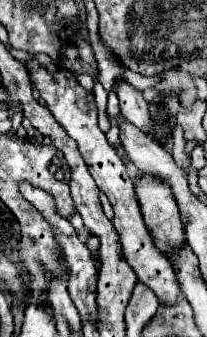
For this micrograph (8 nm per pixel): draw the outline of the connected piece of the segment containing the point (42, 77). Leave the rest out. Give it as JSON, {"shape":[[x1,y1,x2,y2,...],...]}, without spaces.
{"shape":[[28,62,26,68,30,70,30,78,32,78,34,86,40,90,40,96,46,100,46,108,52,112,56,122,68,132,68,136,76,140,78,150,90,168,92,178,96,180,98,188,108,196,108,200,114,208,112,224,120,234,126,262,134,268,138,280,142,284,146,284,158,296,162,306,174,306,178,296,182,294,178,278,176,278,176,270,174,270,172,262,168,262,168,258,164,258,156,250,152,238,146,232,146,226,144,226,144,220,140,214,140,206,136,200,136,192,134,192,134,182,130,180,130,176,126,172,124,158,118,154,116,148,112,148,108,144,104,132,98,128,98,114,96,114,92,92,84,90,74,78,64,76,64,70,60,70,58,78,52,80,52,76,46,72,46,68,42,68,38,62]]}

